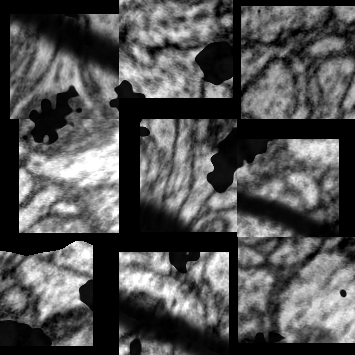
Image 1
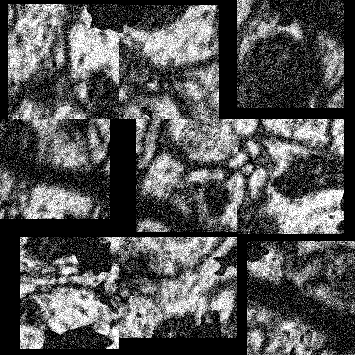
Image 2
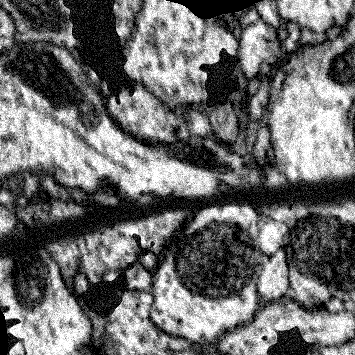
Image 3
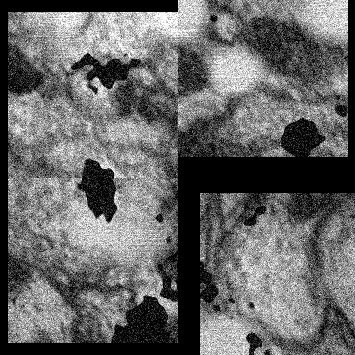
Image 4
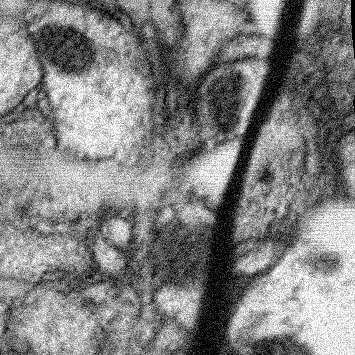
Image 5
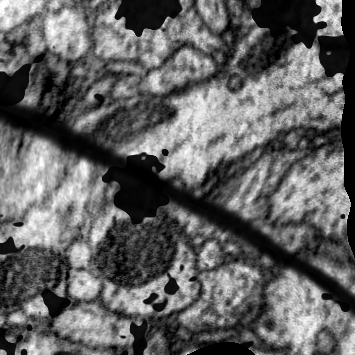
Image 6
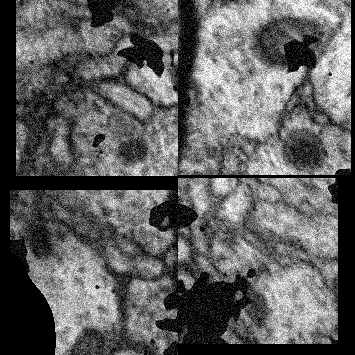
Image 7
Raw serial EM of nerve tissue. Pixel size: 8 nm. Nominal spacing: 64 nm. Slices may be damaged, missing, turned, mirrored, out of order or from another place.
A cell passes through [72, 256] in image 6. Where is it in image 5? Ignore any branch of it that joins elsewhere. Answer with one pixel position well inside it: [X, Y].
[117, 232]

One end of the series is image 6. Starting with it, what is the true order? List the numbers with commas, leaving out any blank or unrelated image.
6, 3, 4, 2, 1, 5, 7

